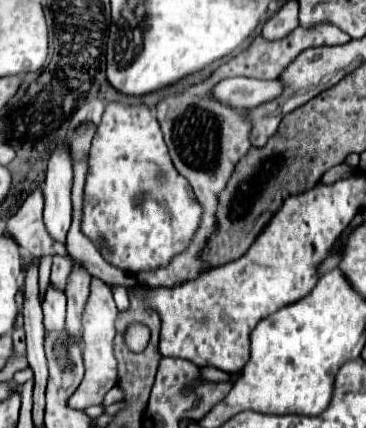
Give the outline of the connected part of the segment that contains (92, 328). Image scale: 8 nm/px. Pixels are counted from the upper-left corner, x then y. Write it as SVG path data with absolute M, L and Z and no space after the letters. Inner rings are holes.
M92 279L90 283L90 297L86 301L84 313L82 313L82 343L84 343L84 363L86 363L86 375L78 389L70 395L68 407L72 409L86 409L90 405L100 405L106 391L110 391L116 383L116 359L112 355L112 341L116 335L114 319L118 317L116 303L112 299L112 289L100 279Z

